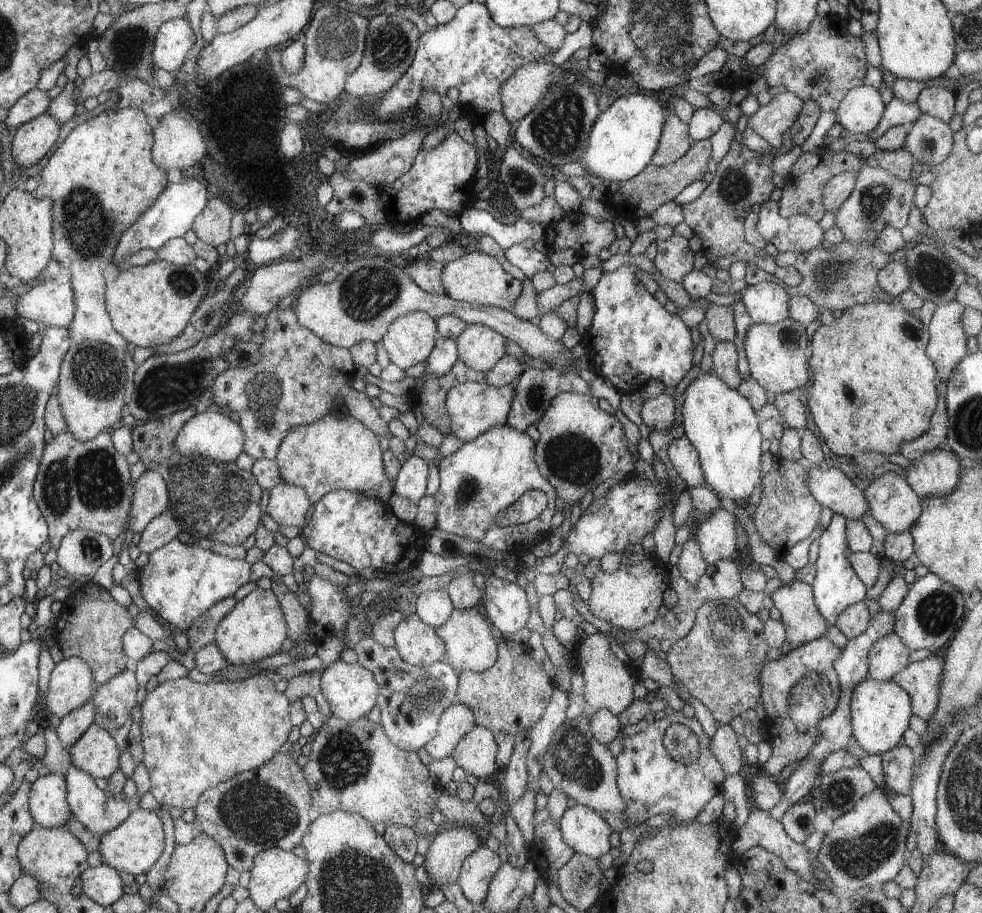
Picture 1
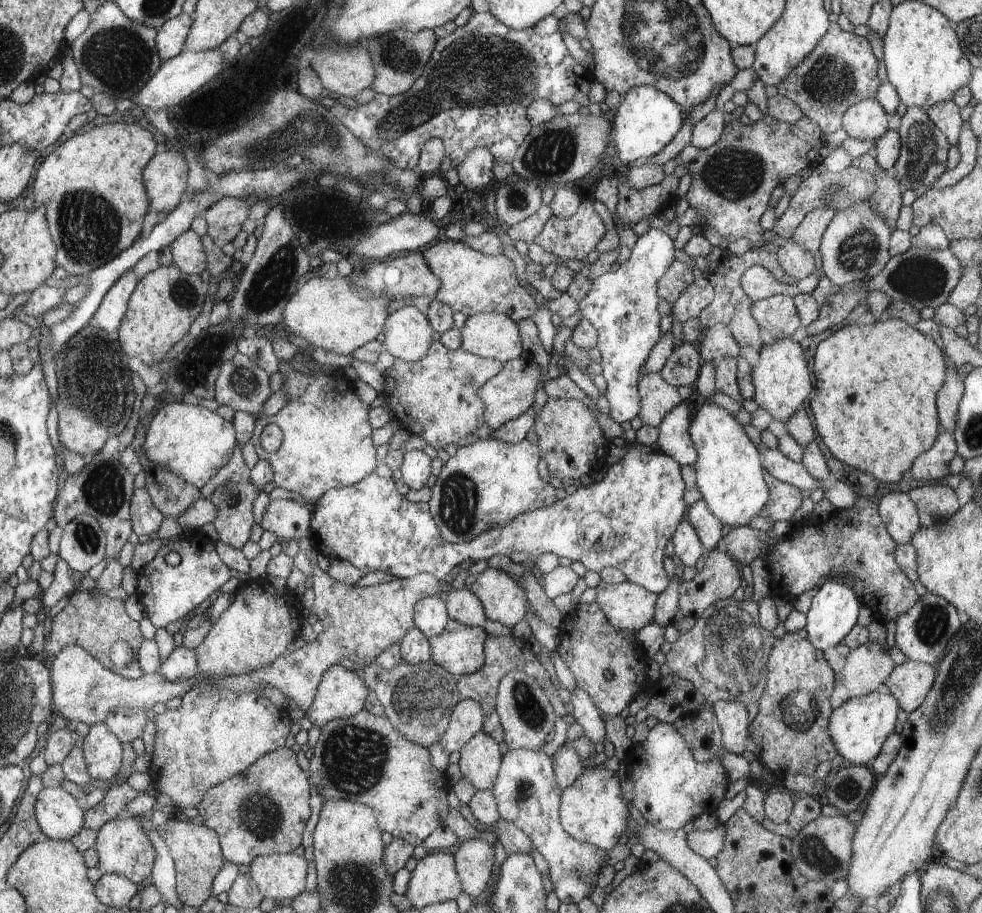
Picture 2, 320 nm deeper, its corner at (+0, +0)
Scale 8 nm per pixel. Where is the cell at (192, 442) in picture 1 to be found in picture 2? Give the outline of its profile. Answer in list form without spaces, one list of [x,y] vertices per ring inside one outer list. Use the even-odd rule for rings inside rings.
[[[183,401],[170,402],[159,407],[157,411],[146,430],[142,449],[145,463],[147,466],[162,464],[164,468],[180,476],[184,482],[201,490],[232,458],[236,446],[232,422],[226,422],[216,412],[210,412],[205,407]]]

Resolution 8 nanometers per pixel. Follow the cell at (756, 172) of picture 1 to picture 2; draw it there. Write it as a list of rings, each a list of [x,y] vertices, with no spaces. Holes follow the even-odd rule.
[[[763,116],[757,122],[746,123],[745,120],[732,121],[726,124],[722,136],[716,144],[708,149],[700,150],[694,146],[686,146],[678,157],[678,165],[684,164],[692,176],[692,185],[686,193],[686,200],[692,208],[696,208],[706,218],[705,228],[718,232],[726,240],[748,238],[753,248],[764,246],[760,216],[768,208],[768,200],[772,190],[792,175],[811,167],[817,151],[821,148],[824,135],[821,128],[812,119],[803,117],[796,123],[784,123],[770,116]]]

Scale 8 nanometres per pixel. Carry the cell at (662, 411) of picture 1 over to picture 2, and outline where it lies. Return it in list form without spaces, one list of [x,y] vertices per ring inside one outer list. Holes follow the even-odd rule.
[[[661,373],[646,374],[640,382],[641,411],[638,414],[644,425],[654,428],[682,404],[682,398],[674,386],[670,386]]]

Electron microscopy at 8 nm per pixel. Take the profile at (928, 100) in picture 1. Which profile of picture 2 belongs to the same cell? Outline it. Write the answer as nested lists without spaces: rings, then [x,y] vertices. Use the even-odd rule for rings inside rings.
[[[953,101],[938,102],[925,110],[931,122],[946,136],[948,143],[957,145],[963,126],[961,108]]]

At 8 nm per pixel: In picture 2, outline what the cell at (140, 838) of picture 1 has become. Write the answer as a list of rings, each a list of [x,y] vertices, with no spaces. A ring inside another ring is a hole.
[[[127,815],[106,822],[97,831],[95,848],[98,857],[100,857],[98,869],[100,869],[102,875],[115,873],[132,879],[138,885],[142,883],[142,880],[146,880],[150,876],[152,864],[156,864],[157,860],[157,850],[153,846],[153,843],[150,842],[149,832],[146,831],[142,818]]]

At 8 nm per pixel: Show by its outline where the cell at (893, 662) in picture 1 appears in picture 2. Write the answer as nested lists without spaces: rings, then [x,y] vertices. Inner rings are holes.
[[[866,642],[848,654],[838,682],[851,697],[867,696],[883,688],[894,668],[888,645]]]

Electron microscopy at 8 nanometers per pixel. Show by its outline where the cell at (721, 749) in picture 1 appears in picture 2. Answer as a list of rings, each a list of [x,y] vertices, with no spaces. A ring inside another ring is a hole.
[[[718,701],[714,703],[715,718],[722,732],[722,746],[727,752],[742,755],[748,742],[750,716],[742,702]]]

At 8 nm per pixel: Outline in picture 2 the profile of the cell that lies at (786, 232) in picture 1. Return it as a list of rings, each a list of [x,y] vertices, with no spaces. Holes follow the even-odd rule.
[[[788,239],[785,246],[779,247],[777,260],[782,270],[796,281],[807,278],[816,272],[816,260],[814,260],[812,252],[804,250],[791,239]]]

